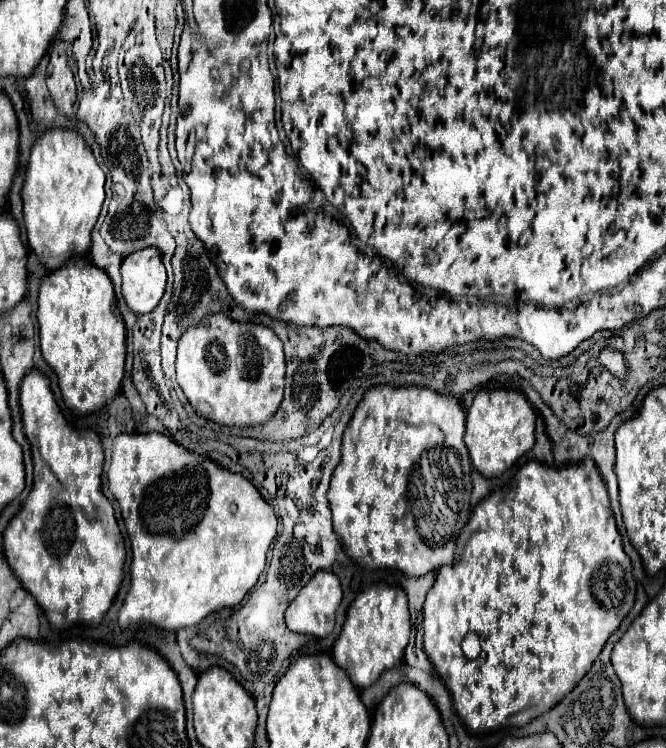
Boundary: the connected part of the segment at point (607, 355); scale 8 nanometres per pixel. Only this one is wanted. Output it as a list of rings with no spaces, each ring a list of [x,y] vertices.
[[[606,348],[598,354],[598,362],[608,370],[612,372],[614,376],[618,378],[624,378],[628,368],[626,368],[626,360],[624,360],[624,354],[618,352],[618,350],[612,350],[612,348]]]

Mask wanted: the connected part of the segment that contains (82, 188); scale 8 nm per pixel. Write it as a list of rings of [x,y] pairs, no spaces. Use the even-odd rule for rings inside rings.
[[[48,128],[32,144],[26,178],[22,186],[24,202],[24,226],[28,234],[28,244],[48,270],[60,268],[72,256],[84,256],[90,248],[90,232],[98,220],[104,202],[104,172],[96,164],[90,146],[84,142],[78,130],[68,128]]]

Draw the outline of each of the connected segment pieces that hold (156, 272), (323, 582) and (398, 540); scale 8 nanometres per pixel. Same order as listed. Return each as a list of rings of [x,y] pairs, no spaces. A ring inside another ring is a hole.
[[[144,248],[124,258],[122,294],[128,308],[140,316],[156,308],[166,288],[166,270],[158,248]]]
[[[318,570],[298,592],[286,610],[286,624],[292,632],[328,636],[334,628],[334,612],[342,602],[340,580],[332,570]]]
[[[372,386],[360,404],[356,406],[352,420],[348,422],[342,438],[342,460],[340,466],[336,466],[328,490],[328,502],[332,510],[332,520],[336,534],[340,536],[344,550],[352,560],[356,560],[364,568],[394,568],[404,572],[406,576],[424,576],[432,570],[438,570],[444,564],[452,564],[454,560],[454,548],[456,548],[456,538],[464,524],[470,518],[470,492],[472,492],[472,482],[470,482],[470,472],[472,472],[472,462],[468,456],[468,450],[464,446],[464,424],[466,424],[466,414],[462,410],[462,404],[458,398],[448,396],[448,394],[438,394],[430,388],[420,388],[420,386]]]

